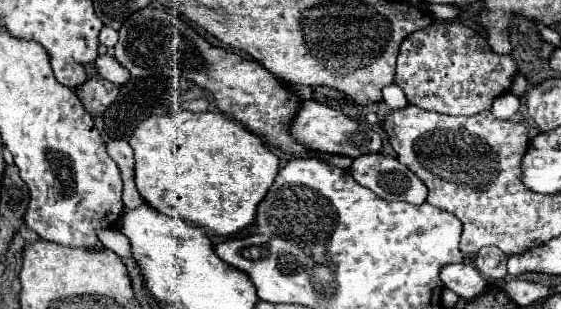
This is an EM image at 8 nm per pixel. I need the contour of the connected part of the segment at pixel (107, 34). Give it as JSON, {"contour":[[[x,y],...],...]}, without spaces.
{"contour":[[[103,26],[101,34],[99,34],[99,42],[103,46],[107,46],[107,48],[113,48],[117,44],[117,32],[113,28],[109,28],[109,26]]]}

